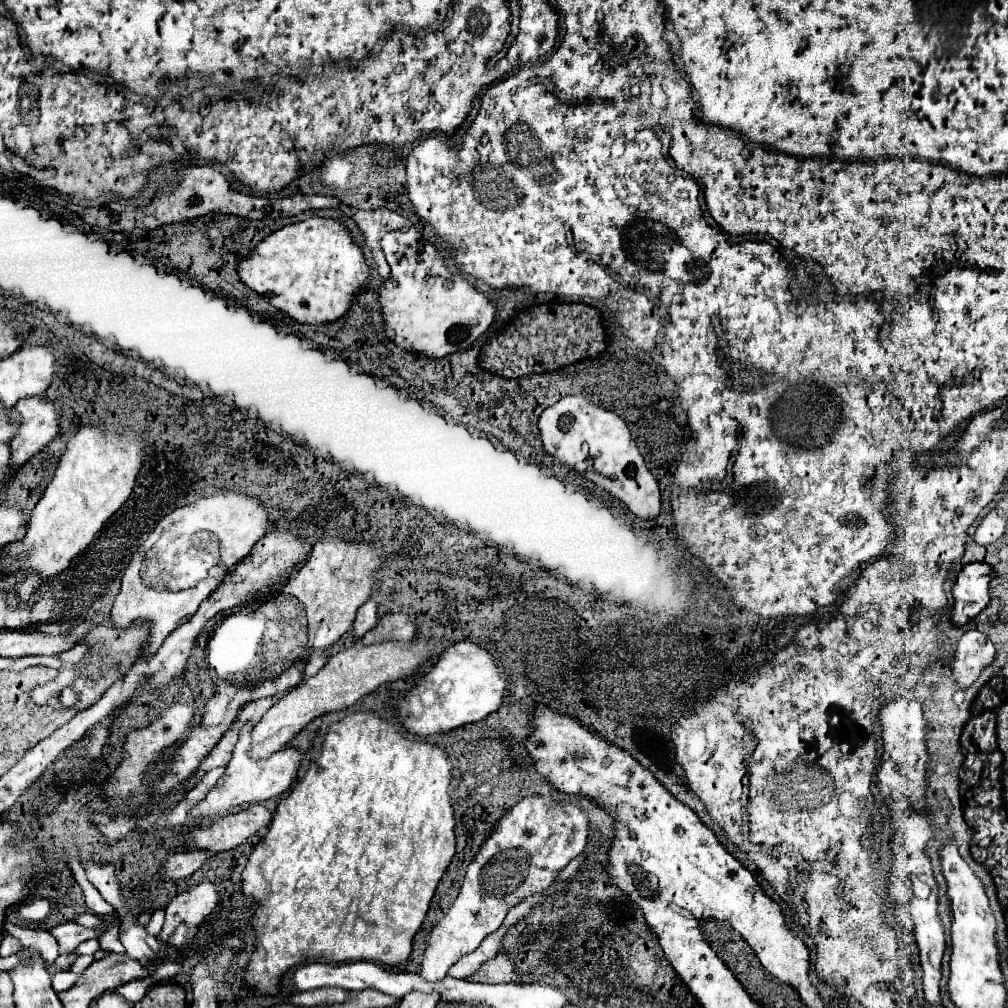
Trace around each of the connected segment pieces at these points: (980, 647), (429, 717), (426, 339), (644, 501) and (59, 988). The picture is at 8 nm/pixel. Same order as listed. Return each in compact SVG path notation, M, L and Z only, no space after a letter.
M977 629L967 631L957 643L955 661L951 665L951 671L959 687L961 689L971 687L971 683L981 675L981 671L995 661L995 655L997 655L997 649L987 639L985 633Z
M461 641L443 651L437 665L433 665L433 669L425 673L405 697L395 701L397 717L403 721L407 731L423 737L445 733L485 719L497 711L507 695L507 689L509 679L503 675L503 669L497 665L493 655L471 641Z
M357 209L357 225L371 249L383 249L391 275L381 285L381 311L387 323L387 337L403 349L445 357L459 349L469 349L475 339L489 331L497 317L495 303L477 291L467 279L451 273L439 249L403 215L391 209Z
M567 395L541 413L539 431L543 447L549 455L571 465L585 479L621 499L635 515L643 519L659 515L661 493L657 479L631 439L627 423L617 413L597 407L581 395Z
M70 971L58 972L52 978L52 987L56 993L68 990L78 979L78 975Z

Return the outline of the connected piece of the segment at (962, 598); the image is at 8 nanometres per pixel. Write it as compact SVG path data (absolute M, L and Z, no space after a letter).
M969 563L957 577L953 587L955 609L953 609L953 625L963 625L963 621L975 619L985 605L991 601L989 583L993 579L993 569L987 563Z

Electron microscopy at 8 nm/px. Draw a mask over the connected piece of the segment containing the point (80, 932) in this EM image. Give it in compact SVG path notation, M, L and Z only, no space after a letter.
M63 923L51 929L51 935L57 939L59 945L59 955L67 955L71 951L77 949L79 943L87 941L87 939L97 939L109 925L101 927L101 929L85 929L79 923Z

